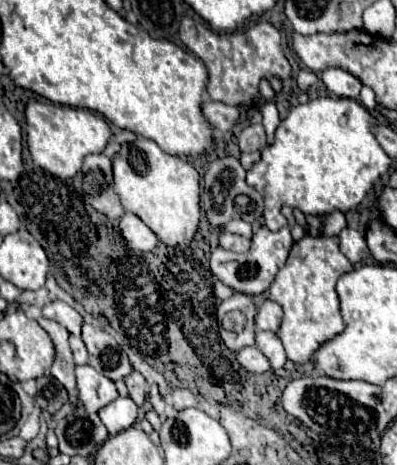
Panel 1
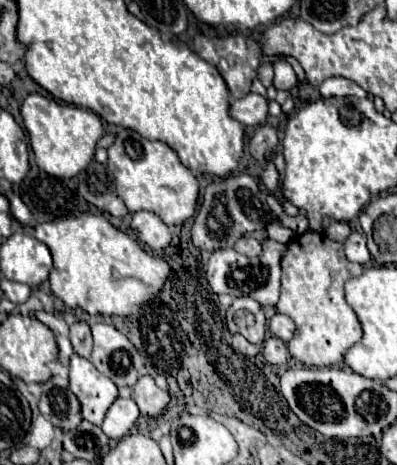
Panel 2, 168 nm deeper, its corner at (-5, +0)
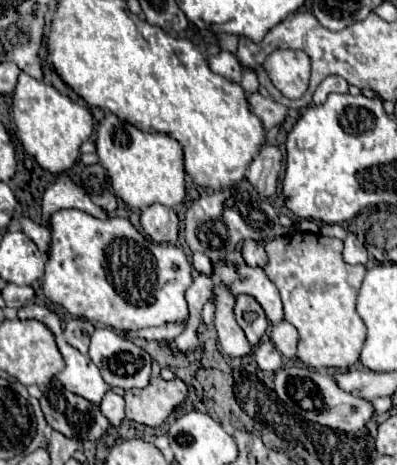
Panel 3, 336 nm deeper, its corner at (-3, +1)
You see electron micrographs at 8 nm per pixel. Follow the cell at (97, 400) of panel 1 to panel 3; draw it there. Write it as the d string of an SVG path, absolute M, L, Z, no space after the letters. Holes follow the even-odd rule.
M58 336L58 348L66 360L66 368L58 374L58 380L62 386L94 404L100 404L102 396L108 390L108 384L102 380L102 374L98 368L94 368L94 362L80 354L76 348L72 348L64 336Z

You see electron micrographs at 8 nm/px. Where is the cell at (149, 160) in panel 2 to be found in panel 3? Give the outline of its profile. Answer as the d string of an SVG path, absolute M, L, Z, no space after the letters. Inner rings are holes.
M108 112L96 130L96 154L100 164L108 170L116 196L134 210L142 210L152 204L174 208L186 196L182 146L168 134L146 134Z

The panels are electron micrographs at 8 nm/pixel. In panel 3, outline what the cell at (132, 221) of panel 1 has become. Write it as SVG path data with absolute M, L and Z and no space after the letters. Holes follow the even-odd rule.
M152 204L140 214L140 224L154 242L174 244L178 240L180 220L172 208L166 208L162 204Z

